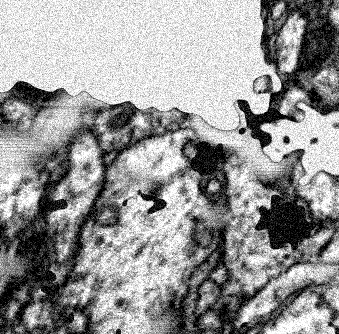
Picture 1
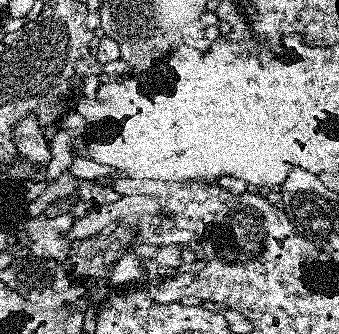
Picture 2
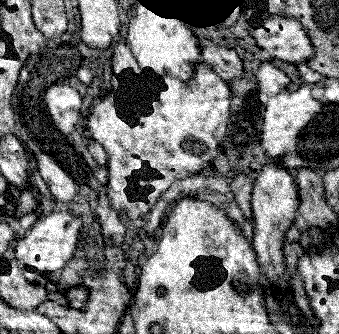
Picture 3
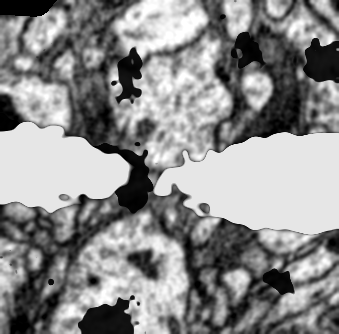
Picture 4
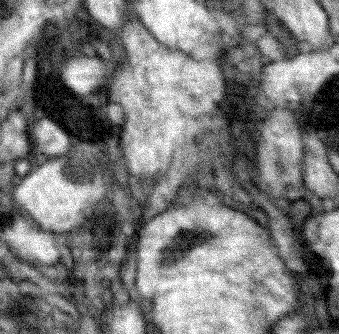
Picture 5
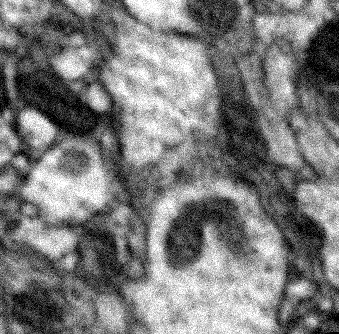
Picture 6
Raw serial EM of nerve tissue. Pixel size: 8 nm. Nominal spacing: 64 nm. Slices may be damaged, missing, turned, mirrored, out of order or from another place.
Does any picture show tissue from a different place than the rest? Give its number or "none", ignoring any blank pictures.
2

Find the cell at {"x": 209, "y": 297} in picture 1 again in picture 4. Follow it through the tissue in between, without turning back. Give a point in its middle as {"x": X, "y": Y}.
{"x": 197, "y": 328}

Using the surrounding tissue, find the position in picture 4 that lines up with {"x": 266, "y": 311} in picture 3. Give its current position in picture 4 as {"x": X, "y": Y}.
{"x": 65, "y": 285}

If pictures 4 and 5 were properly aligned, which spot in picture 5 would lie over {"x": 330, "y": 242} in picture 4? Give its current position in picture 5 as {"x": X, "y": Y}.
{"x": 9, "y": 217}

